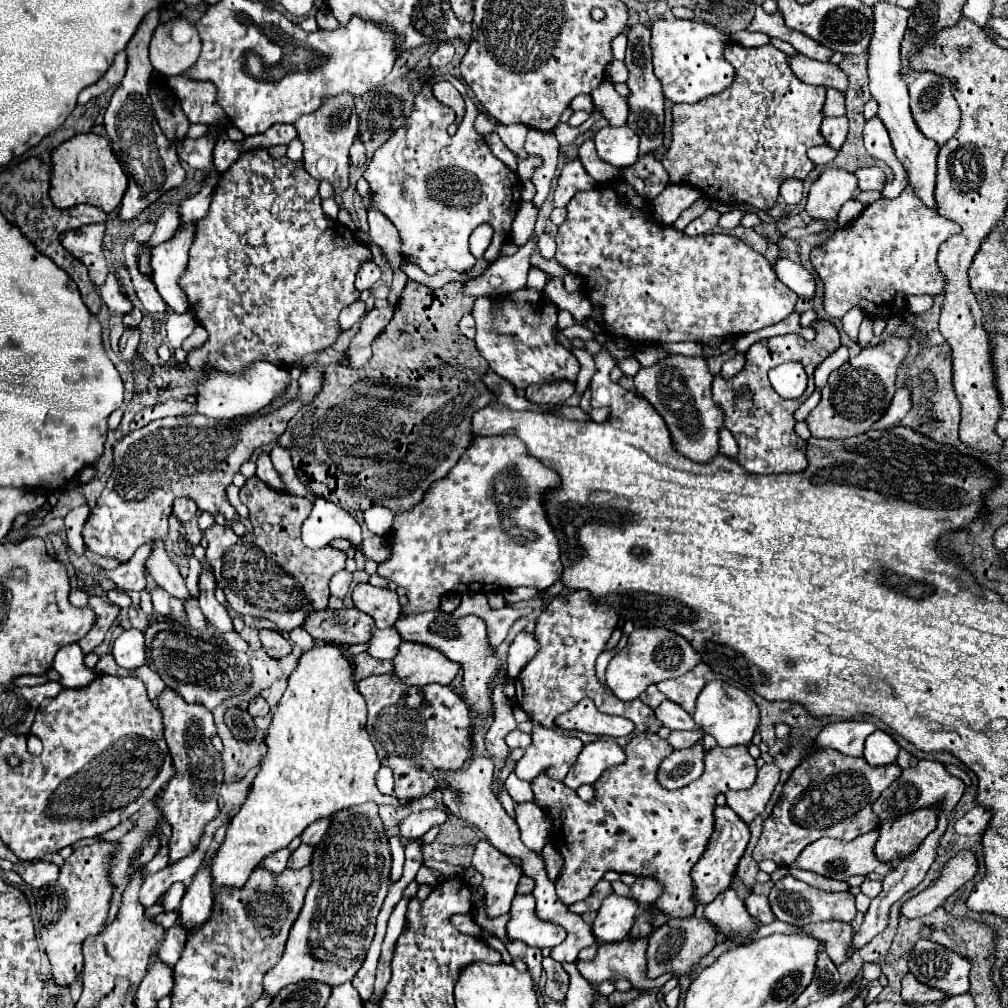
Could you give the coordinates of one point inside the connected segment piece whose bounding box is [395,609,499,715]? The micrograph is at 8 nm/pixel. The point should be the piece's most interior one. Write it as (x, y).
(464, 640)

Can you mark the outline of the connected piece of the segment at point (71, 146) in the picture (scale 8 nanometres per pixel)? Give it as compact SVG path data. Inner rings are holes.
M79 133L69 141L63 141L57 149L53 149L49 197L53 199L55 207L69 209L73 205L85 203L101 207L105 213L111 213L121 203L125 189L127 189L127 175L123 173L105 137L95 133Z

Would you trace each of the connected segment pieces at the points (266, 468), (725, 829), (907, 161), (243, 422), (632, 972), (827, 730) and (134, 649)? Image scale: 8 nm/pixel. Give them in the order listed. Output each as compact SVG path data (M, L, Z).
M267 453L259 455L259 459L257 459L257 477L261 481L265 481L269 487L273 487L277 491L285 491L283 481L281 481L279 473L273 469L273 463L271 463L271 459L269 459Z
M717 805L715 807L715 831L713 831L709 843L707 843L707 849L705 849L703 857L691 869L691 877L695 881L695 899L699 903L709 903L721 891L731 887L733 873L737 869L737 863L739 863L747 843L749 843L749 827L747 827L747 823L737 813L733 813L731 807Z
M877 3L873 7L875 11L875 31L869 43L869 89L873 99L879 103L879 113L877 117L885 123L897 159L903 163L903 167L909 173L909 185L915 189L917 197L923 199L927 207L935 209L935 159L939 153L939 145L921 135L919 127L915 125L915 119L909 109L909 93L907 93L907 83L901 79L901 61L899 61L899 49L901 49L901 39L907 29L907 19L911 15L909 9L891 5L891 3Z
M305 367L303 371L301 371L301 377L299 377L299 389L297 389L297 397L295 399L291 399L289 403L285 403L283 407L279 407L279 409L275 409L275 411L271 411L271 413L265 413L265 415L253 415L253 419L205 419L205 415L195 415L195 413L191 413L191 415L181 415L181 417L165 417L165 419L159 419L159 421L153 421L153 423L149 423L149 425L145 425L143 429L139 429L139 431L133 431L133 433L129 433L129 435L125 435L125 437L121 437L121 441L115 445L115 451L113 451L113 473L111 473L111 477L107 479L107 485L105 485L105 489L103 489L103 493L101 493L101 497L99 497L99 501L97 501L97 505L93 507L93 511L91 511L91 515L89 515L89 519L87 519L87 523L83 525L82 537L85 545L91 550L95 551L95 553L107 553L107 557L111 557L111 559L117 559L119 563L125 563L127 559L131 559L131 555L133 555L133 551L141 545L141 543L147 543L149 539L163 539L165 535L167 535L167 519L169 519L169 515L171 515L171 507L173 507L173 501L177 499L177 497L181 497L181 495L185 495L185 497L191 497L197 505L199 505L199 509L201 511L207 511L207 513L211 513L211 515L217 515L217 513L221 513L229 523L237 523L239 521L239 513L235 511L235 507L229 503L229 499L227 499L227 493L225 493L225 489L231 485L231 481L233 481L233 475L239 471L239 467L241 467L241 463L245 463L245 461L249 461L251 459L251 455L253 455L253 451L257 449L257 447L261 447L261 445L267 445L267 443L271 443L271 441L275 441L285 429L287 429L287 423L289 423L289 419L303 407L303 405L307 405L309 401L313 401L315 397L317 397L317 393L321 391L321 385L323 385L323 375L325 375L325 371L323 369L319 369L319 367Z
M649 937L623 939L621 943L603 943L603 945L599 945L597 957L595 957L593 961L577 961L577 969L581 971L581 975L583 975L591 985L599 985L601 981L609 981L609 979L627 979L627 981L631 981L637 989L662 987L673 977L673 974L668 972L653 980L647 978L647 941L649 941Z
M835 721L823 727L823 731L815 739L815 747L829 747L849 757L861 757L863 743L873 731L875 725L869 721Z
M139 629L123 631L113 643L113 657L125 669L145 665L145 637Z

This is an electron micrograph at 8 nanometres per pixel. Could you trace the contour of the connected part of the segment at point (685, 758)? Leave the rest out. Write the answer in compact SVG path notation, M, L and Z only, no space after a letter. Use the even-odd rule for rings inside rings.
M703 741L697 747L669 753L659 765L657 779L667 789L681 789L703 773Z

